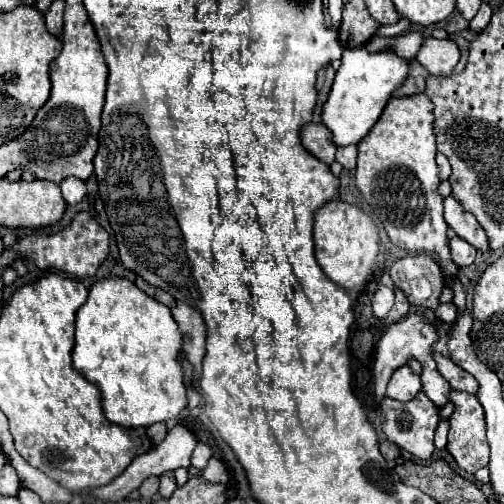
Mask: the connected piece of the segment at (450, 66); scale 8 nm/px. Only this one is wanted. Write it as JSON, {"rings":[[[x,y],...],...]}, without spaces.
{"rings":[[[426,37],[424,45],[420,47],[416,59],[432,73],[438,77],[448,77],[452,75],[454,67],[458,65],[460,51],[458,45],[452,39],[436,39],[436,37]]]}

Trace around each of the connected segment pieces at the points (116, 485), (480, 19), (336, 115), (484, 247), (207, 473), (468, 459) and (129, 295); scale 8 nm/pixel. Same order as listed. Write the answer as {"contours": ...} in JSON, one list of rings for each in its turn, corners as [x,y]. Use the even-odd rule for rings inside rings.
{"contours":[[[[176,425],[174,429],[168,431],[166,439],[164,439],[160,445],[152,447],[152,449],[150,449],[148,453],[144,453],[144,455],[138,455],[138,457],[130,463],[130,467],[128,467],[120,477],[116,477],[112,483],[108,483],[108,485],[104,485],[104,487],[92,489],[90,493],[96,495],[96,497],[100,497],[100,499],[106,499],[106,501],[126,499],[126,497],[128,497],[134,489],[138,489],[138,487],[142,485],[142,481],[148,479],[150,475],[162,475],[162,473],[166,473],[166,471],[170,471],[170,469],[178,469],[178,467],[186,467],[186,469],[188,469],[188,467],[190,467],[190,455],[192,455],[192,451],[194,451],[194,447],[196,447],[194,435],[192,435],[184,425]]],[[[484,3],[482,7],[480,7],[480,11],[478,11],[478,15],[472,19],[472,23],[470,23],[470,27],[468,29],[472,29],[472,31],[482,31],[486,25],[488,25],[488,21],[490,21],[490,17],[492,17],[492,11],[488,9],[488,5]],[[476,21],[476,23],[474,23]]],[[[364,45],[362,47],[346,47],[342,53],[342,65],[336,71],[336,79],[332,83],[328,101],[322,109],[322,121],[332,131],[334,143],[342,145],[356,145],[378,121],[386,103],[390,101],[392,93],[404,85],[410,73],[410,59],[396,55],[394,49],[370,53]]],[[[452,195],[444,199],[444,219],[448,223],[448,227],[458,235],[462,237],[464,241],[468,241],[474,249],[486,253],[490,251],[490,245],[488,245],[488,237],[484,233],[484,229],[478,225],[478,221],[474,219],[474,215],[466,213],[458,201],[452,201]]],[[[212,457],[206,465],[206,469],[202,469],[202,477],[210,483],[226,483],[228,481],[228,473],[226,467],[222,465],[222,461],[218,461],[216,457]]],[[[452,391],[450,401],[456,405],[456,411],[450,415],[446,449],[452,453],[460,469],[476,473],[476,469],[488,465],[490,457],[482,405],[474,395],[462,391]]],[[[110,277],[92,285],[88,301],[76,311],[76,343],[72,349],[72,367],[98,389],[102,389],[102,409],[108,421],[122,427],[148,427],[174,419],[186,407],[184,373],[178,365],[182,337],[170,309],[140,289],[128,279]]]]}

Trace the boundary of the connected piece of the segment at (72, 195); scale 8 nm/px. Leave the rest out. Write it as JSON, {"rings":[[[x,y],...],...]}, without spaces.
{"rings":[[[66,177],[66,181],[60,183],[60,189],[62,189],[62,195],[68,205],[80,203],[82,197],[86,195],[86,183],[76,177]]]}

